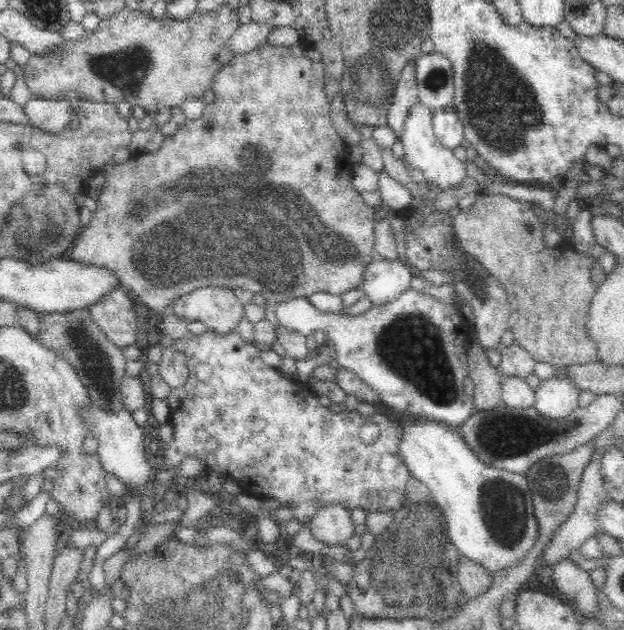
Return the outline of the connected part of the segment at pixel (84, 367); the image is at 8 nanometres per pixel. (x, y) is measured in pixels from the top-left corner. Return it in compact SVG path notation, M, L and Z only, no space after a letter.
M90 309L68 313L44 313L39 337L46 345L57 348L59 353L71 362L93 406L111 415L127 412L127 400L123 399L123 380L127 376L125 366L128 361L123 356L124 348L107 340L89 312Z

